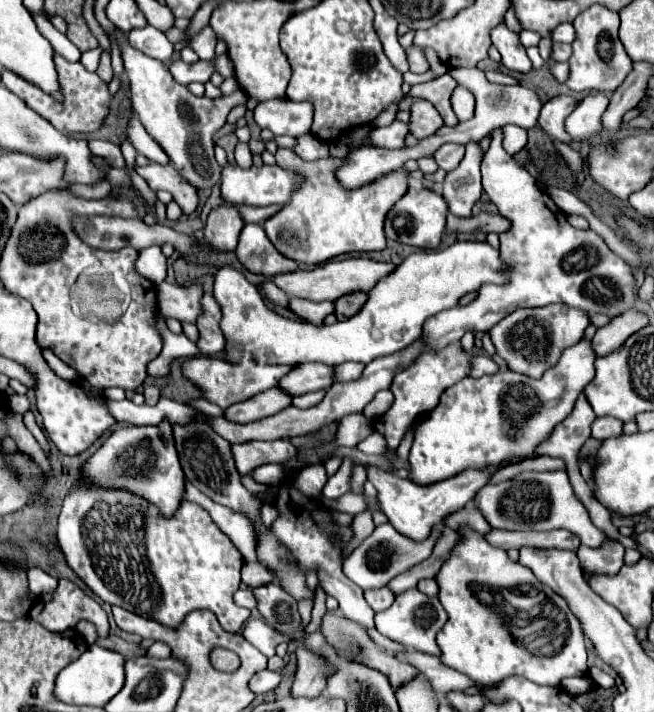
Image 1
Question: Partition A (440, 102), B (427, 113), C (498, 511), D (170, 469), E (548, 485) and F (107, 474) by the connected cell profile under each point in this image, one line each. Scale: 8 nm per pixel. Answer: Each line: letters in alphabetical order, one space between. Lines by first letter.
A
B
C E
D F

